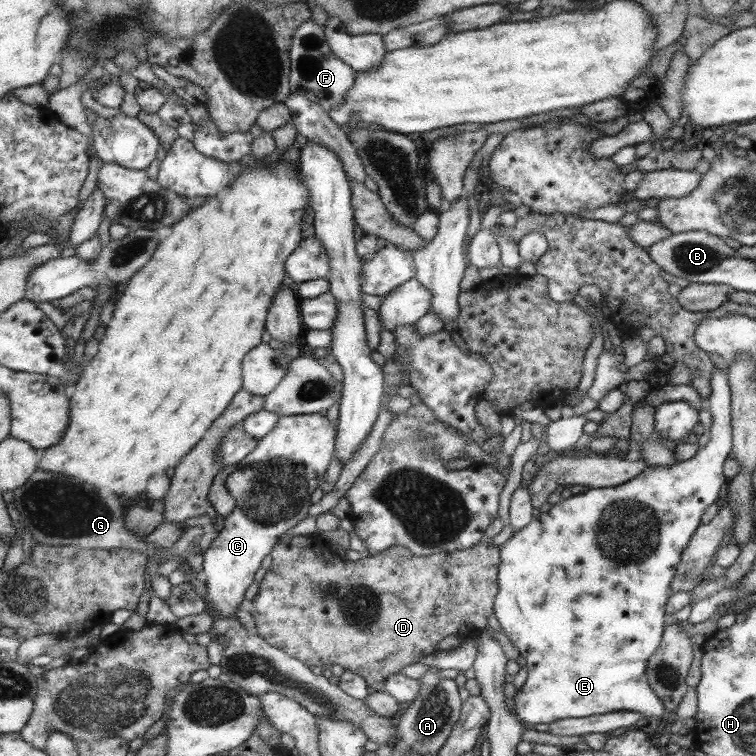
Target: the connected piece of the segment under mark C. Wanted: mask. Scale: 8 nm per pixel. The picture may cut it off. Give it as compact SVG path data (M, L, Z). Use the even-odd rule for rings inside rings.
M320 413L282 416L272 432L260 440L260 444L244 460L236 462L235 470L225 478L224 486L234 500L234 507L224 518L224 527L202 552L203 574L205 574L204 600L212 612L221 618L235 618L237 606L243 602L247 586L253 582L255 570L261 566L261 560L271 552L277 538L291 526L295 526L309 512L309 496L317 489L319 479L324 479L325 469L331 462L335 449L335 426Z

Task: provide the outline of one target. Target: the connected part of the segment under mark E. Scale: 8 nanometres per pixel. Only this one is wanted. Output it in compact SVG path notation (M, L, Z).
M714 367L709 376L709 396L706 399L708 410L711 415L711 425L709 427L709 440L705 446L699 447L697 452L689 459L675 461L671 466L647 466L635 478L627 480L617 486L605 488L588 488L581 494L571 495L567 499L559 499L551 506L549 511L540 513L537 517L531 517L521 530L514 532L507 541L499 546L500 567L497 574L499 592L496 595L496 606L493 613L501 626L502 632L517 649L518 655L525 658L527 677L526 682L516 689L513 696L513 716L521 723L527 724L549 724L564 718L583 718L586 716L601 715L609 712L628 711L638 713L643 717L643 721L649 718L659 718L665 712L664 704L655 694L655 691L648 684L648 675L645 670L648 668L647 662L653 650L657 650L662 640L661 632L667 622L663 614L663 606L666 606L669 597L669 584L675 577L676 569L681 562L685 545L692 538L692 534L703 522L703 514L708 506L711 506L717 499L717 494L721 492L721 486L725 484L725 476L721 472L723 462L727 454L732 452L732 426L731 426L731 406L730 388L727 376L718 368Z

